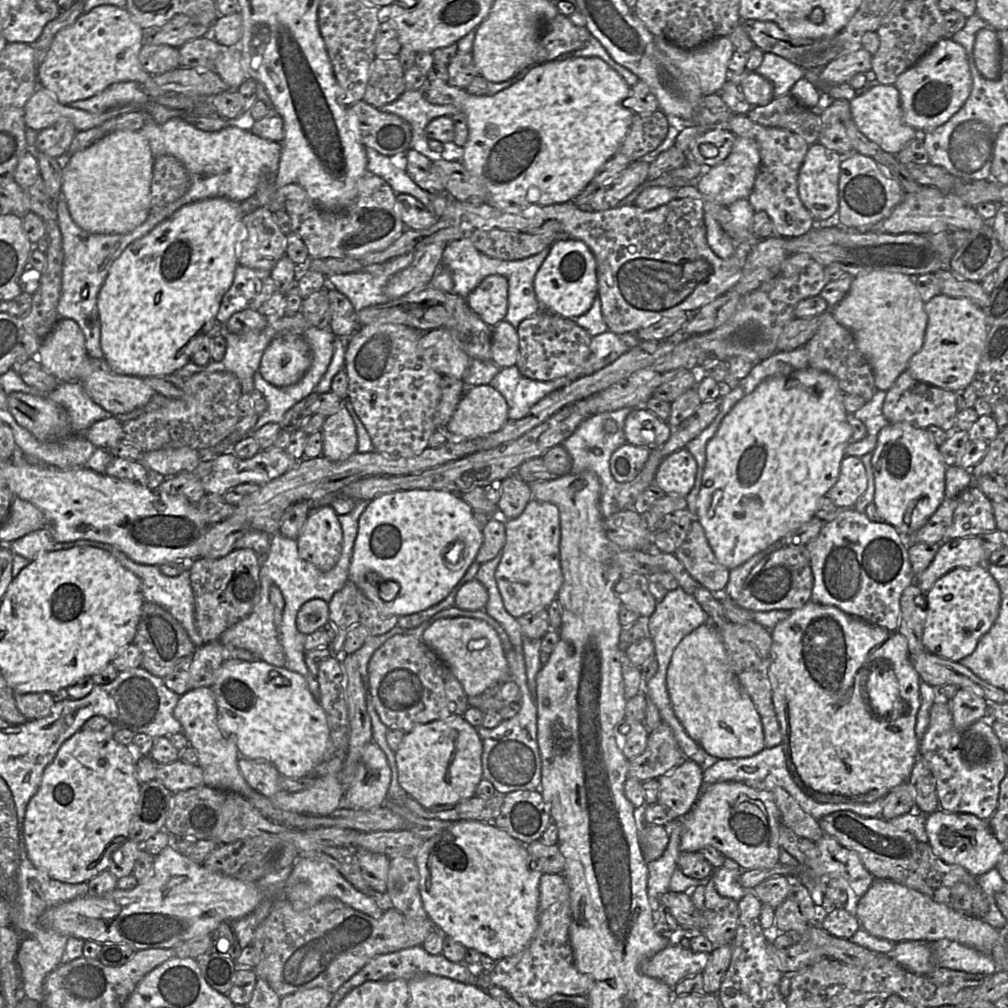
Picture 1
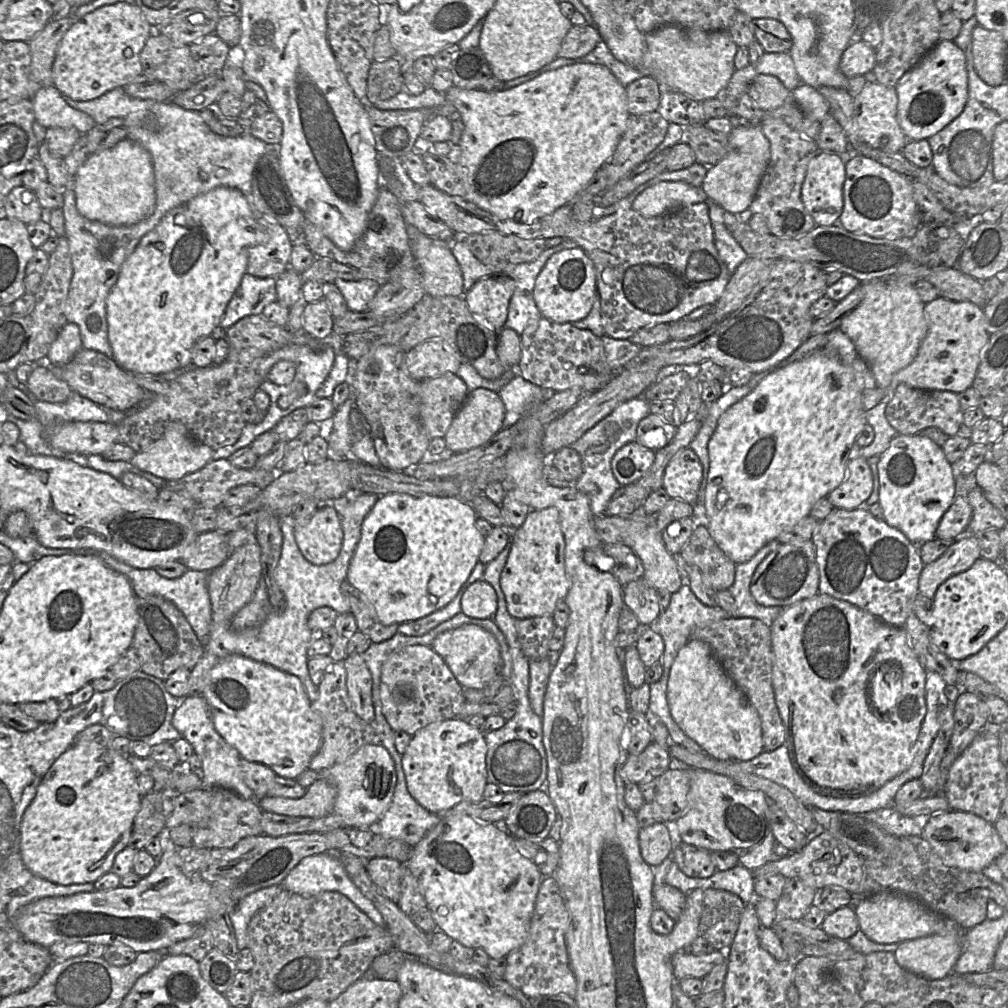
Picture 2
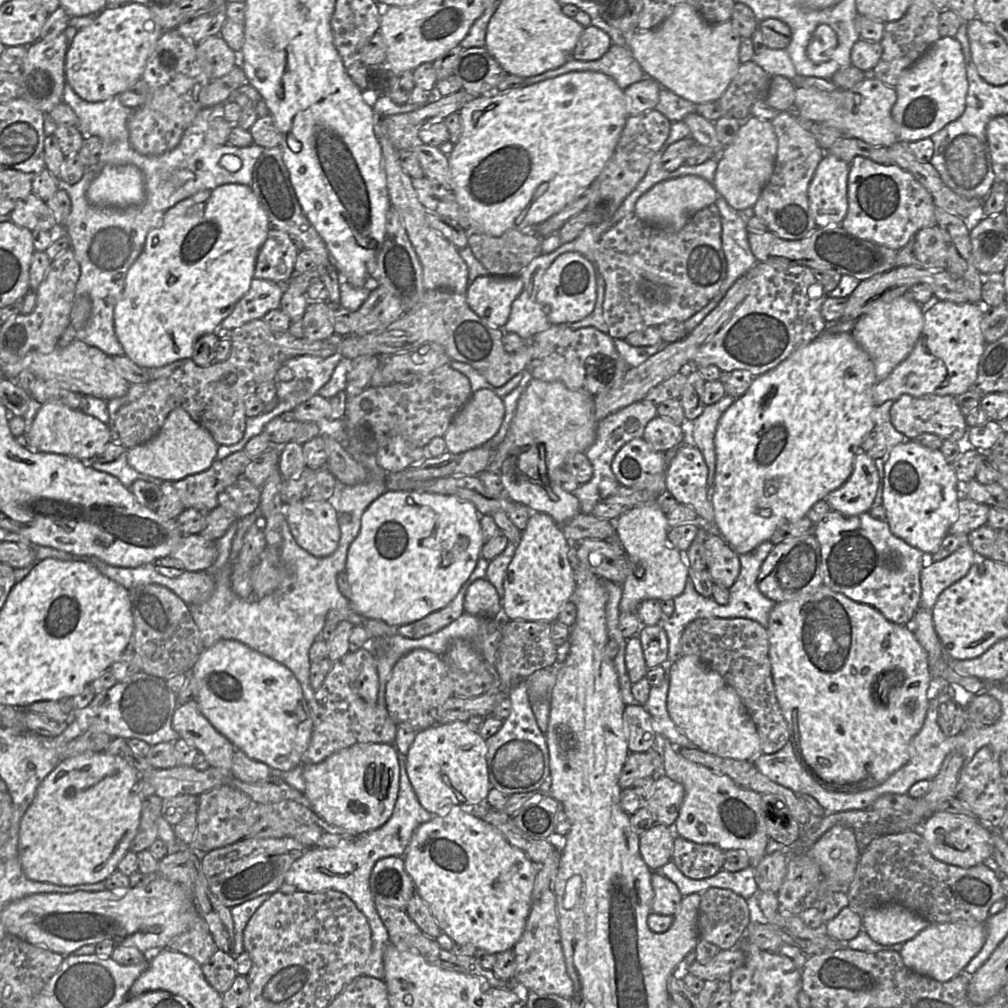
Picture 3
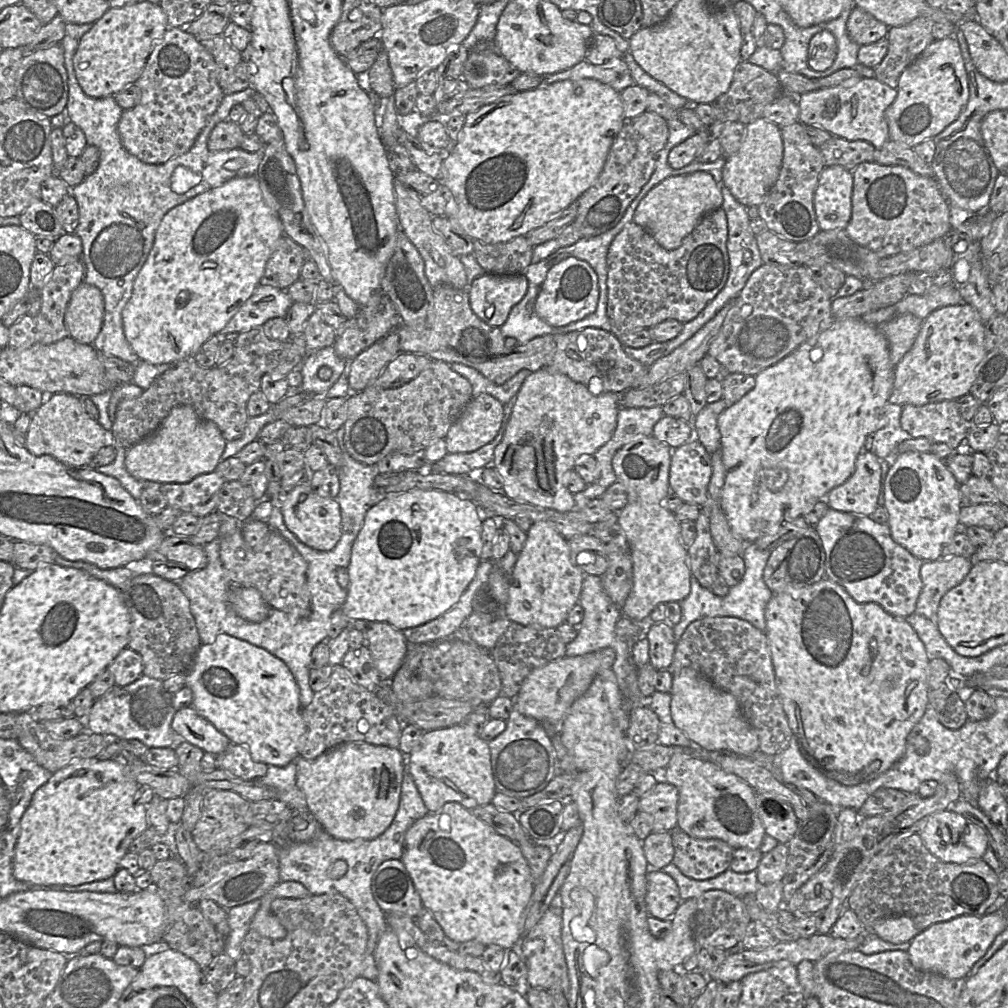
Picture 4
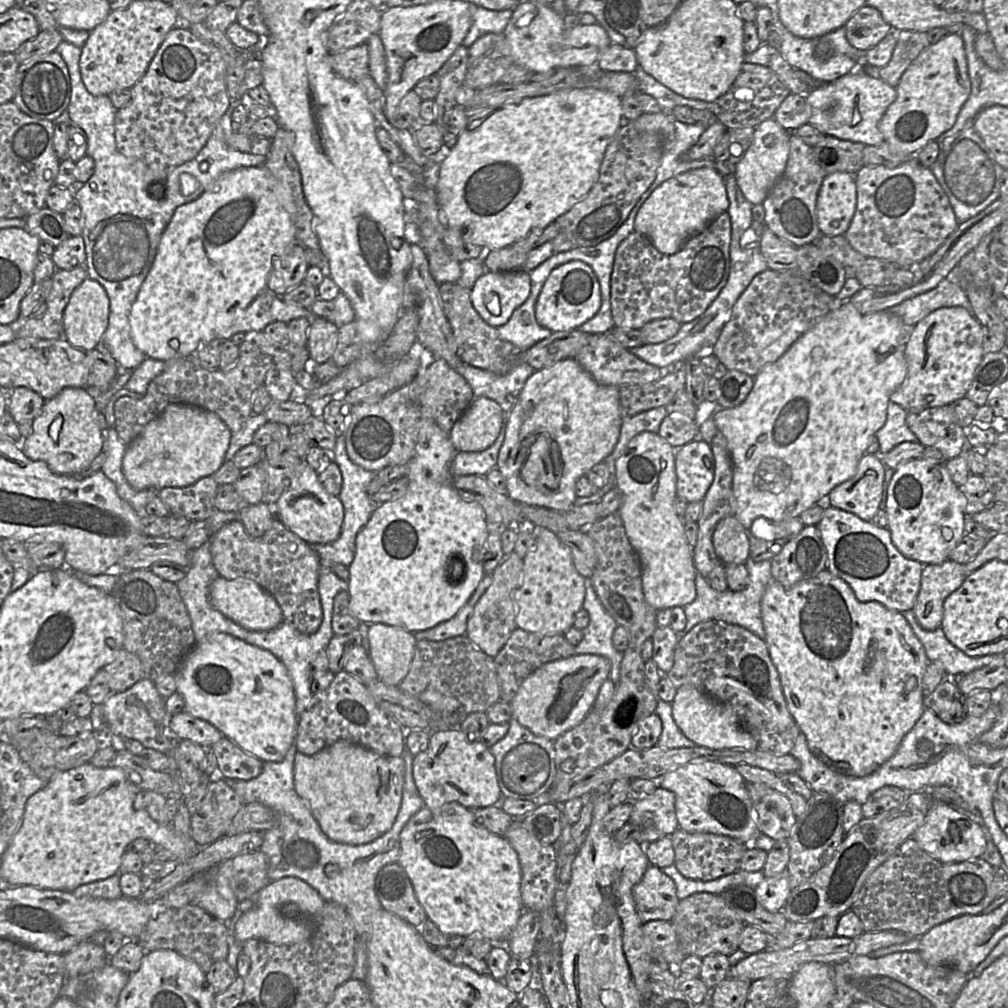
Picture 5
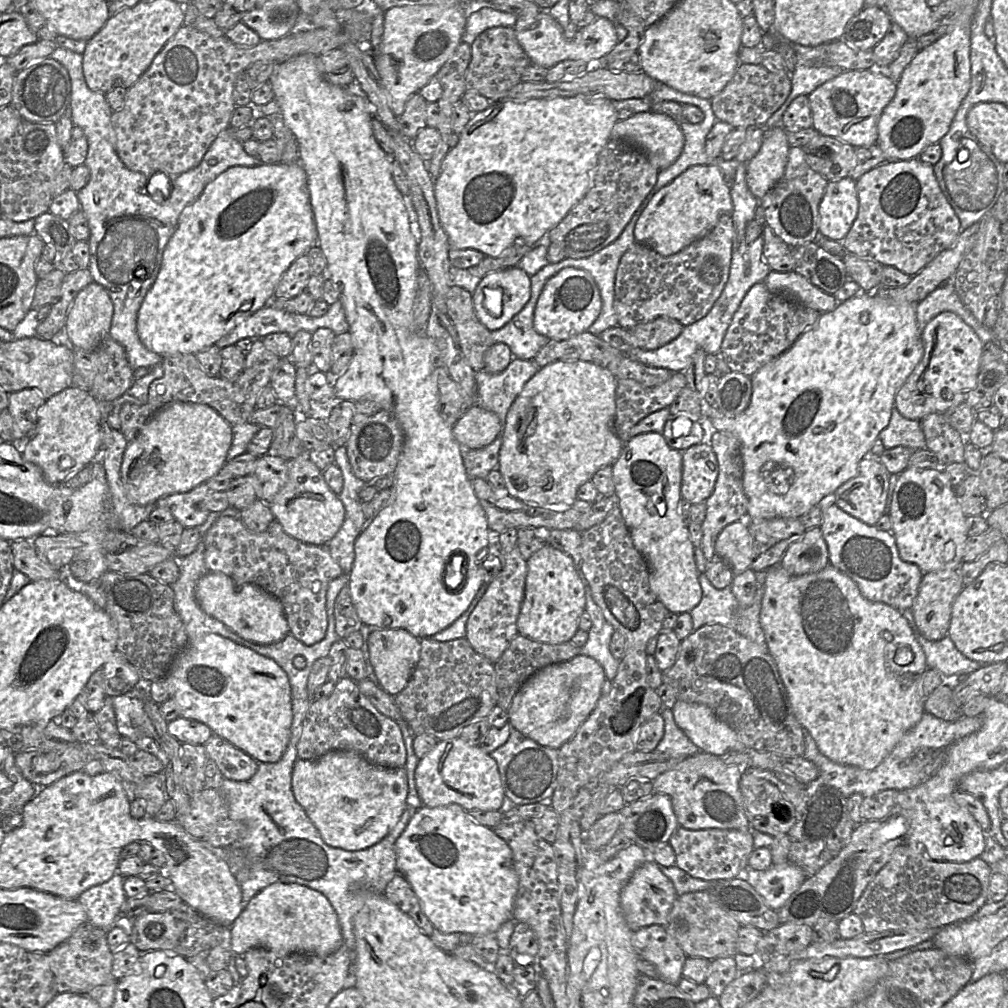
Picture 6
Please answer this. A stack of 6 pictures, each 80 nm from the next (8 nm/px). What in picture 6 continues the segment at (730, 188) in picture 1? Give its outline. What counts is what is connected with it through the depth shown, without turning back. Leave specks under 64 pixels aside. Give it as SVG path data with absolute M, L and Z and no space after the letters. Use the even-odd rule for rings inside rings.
M782 126L765 128L759 152L746 163L746 183L761 200L784 175L790 145Z

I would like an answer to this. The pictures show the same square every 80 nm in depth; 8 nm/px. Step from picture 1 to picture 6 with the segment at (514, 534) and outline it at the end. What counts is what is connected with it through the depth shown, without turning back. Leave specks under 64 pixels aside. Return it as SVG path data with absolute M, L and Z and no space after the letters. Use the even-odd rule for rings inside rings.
M545 543L526 562L528 570L525 594L517 621L519 633L548 644L571 641L580 629L580 616L586 607L584 585L573 559Z

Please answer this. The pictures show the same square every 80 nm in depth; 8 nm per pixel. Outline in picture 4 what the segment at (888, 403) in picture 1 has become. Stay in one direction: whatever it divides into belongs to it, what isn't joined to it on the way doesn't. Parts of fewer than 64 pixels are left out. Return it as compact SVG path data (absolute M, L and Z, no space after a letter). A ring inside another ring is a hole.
M955 400L901 406L901 427L912 438L927 438L957 450L961 441L968 437L970 423L961 417Z

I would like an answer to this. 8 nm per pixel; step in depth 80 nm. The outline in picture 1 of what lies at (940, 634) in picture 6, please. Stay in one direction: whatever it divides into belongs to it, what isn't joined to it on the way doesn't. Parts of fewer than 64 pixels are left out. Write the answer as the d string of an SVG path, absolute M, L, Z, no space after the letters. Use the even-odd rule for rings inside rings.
M967 536L941 542L928 568L915 579L926 594L943 575L956 568L972 568L983 564L983 543L979 536Z

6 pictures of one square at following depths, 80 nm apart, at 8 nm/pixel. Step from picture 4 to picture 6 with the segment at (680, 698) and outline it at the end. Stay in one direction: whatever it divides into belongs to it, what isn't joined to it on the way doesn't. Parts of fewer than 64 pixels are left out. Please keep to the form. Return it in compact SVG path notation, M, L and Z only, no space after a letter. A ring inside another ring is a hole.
M677 700L673 708L674 720L677 726L699 748L699 752L720 756L729 751L744 749L743 743L736 733L706 706Z

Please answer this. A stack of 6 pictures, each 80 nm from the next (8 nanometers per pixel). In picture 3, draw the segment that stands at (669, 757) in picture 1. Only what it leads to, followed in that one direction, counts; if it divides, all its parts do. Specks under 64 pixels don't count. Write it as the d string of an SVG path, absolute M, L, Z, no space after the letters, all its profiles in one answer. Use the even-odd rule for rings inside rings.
M653 748L646 752L630 753L619 778L621 789L632 788L637 780L651 777L661 763L661 756Z

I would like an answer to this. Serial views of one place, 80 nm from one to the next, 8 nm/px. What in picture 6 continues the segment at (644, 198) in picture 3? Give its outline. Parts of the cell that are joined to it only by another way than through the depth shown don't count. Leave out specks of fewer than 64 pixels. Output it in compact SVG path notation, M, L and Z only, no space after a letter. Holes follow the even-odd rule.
M697 165L688 168L653 195L635 225L635 242L650 247L662 256L676 254L694 241L704 237L716 225L722 214L731 215L733 203L730 186L716 165Z

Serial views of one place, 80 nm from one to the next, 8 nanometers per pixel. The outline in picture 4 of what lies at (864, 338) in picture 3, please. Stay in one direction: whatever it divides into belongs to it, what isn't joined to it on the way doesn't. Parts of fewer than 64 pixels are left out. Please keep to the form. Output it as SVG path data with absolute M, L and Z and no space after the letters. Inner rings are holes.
M904 314L878 326L888 342L890 359L894 366L911 349L923 321L912 314Z

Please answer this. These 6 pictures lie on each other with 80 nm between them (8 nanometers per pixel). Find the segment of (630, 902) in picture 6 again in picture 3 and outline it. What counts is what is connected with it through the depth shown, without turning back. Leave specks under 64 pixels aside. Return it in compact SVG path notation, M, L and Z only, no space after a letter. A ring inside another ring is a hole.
M658 871L652 873L651 884L654 890L652 912L673 917L683 899L678 887Z

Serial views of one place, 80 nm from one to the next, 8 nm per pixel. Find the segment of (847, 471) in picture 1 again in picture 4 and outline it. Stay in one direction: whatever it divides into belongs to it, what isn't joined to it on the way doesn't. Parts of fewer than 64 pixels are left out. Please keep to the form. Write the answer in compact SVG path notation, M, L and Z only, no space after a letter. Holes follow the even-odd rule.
M861 452L852 476L828 493L829 507L841 512L871 516L879 506L880 460L884 459L871 452Z

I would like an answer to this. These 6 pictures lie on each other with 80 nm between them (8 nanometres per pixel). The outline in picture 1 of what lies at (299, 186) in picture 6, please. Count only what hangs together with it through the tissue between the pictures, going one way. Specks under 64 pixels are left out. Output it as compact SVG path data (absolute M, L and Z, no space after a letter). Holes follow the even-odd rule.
M224 197L184 205L114 261L97 296L100 345L113 372L137 377L168 375L191 360L195 340L211 328L221 300L233 283L239 265L238 249L246 238L244 215L240 203Z

